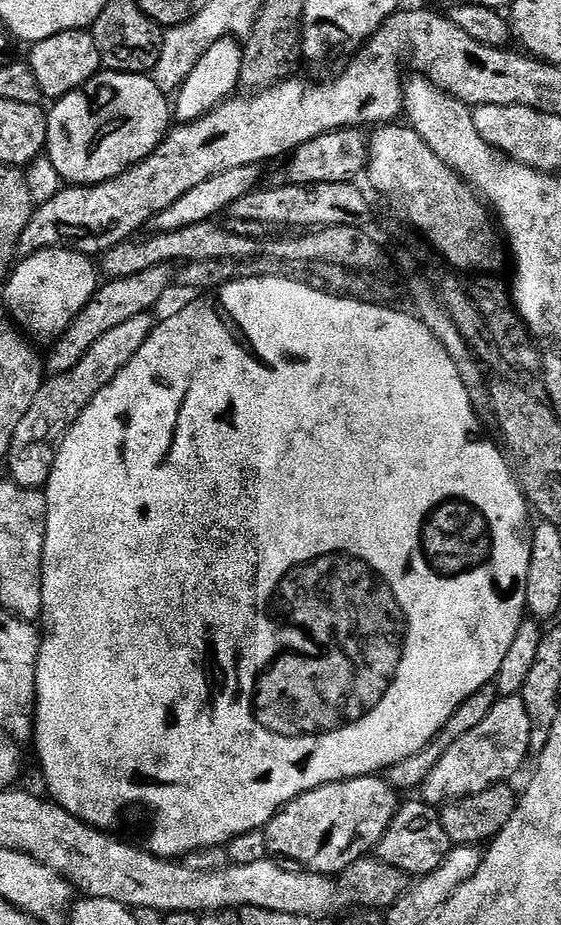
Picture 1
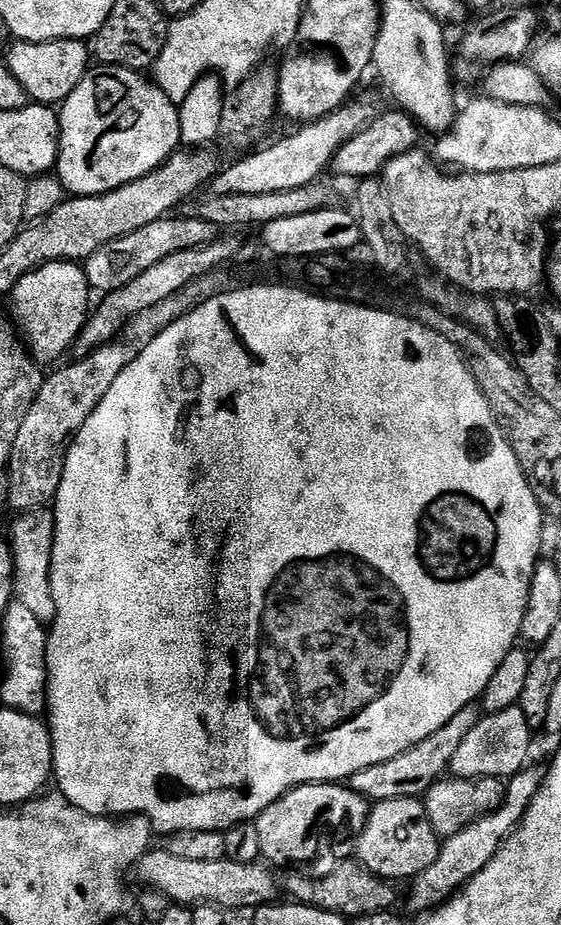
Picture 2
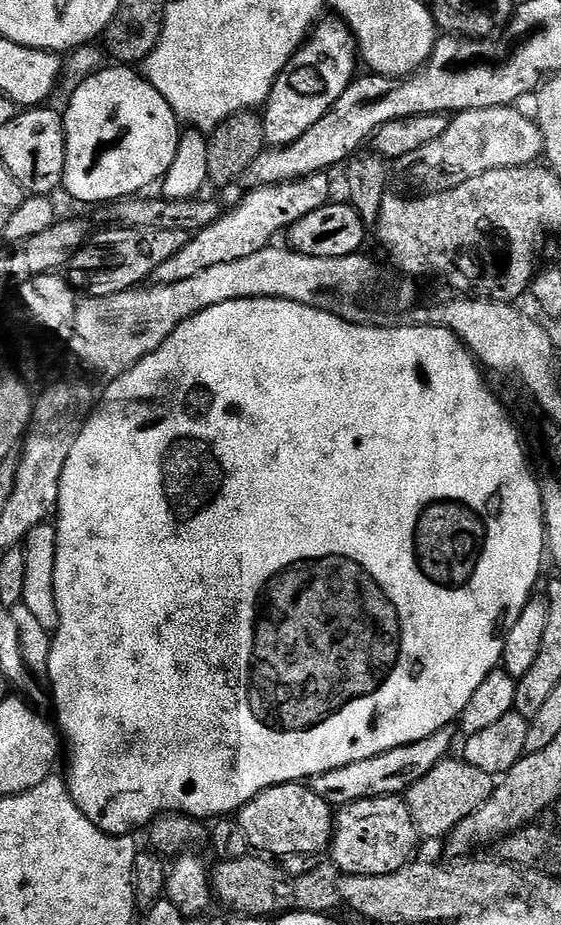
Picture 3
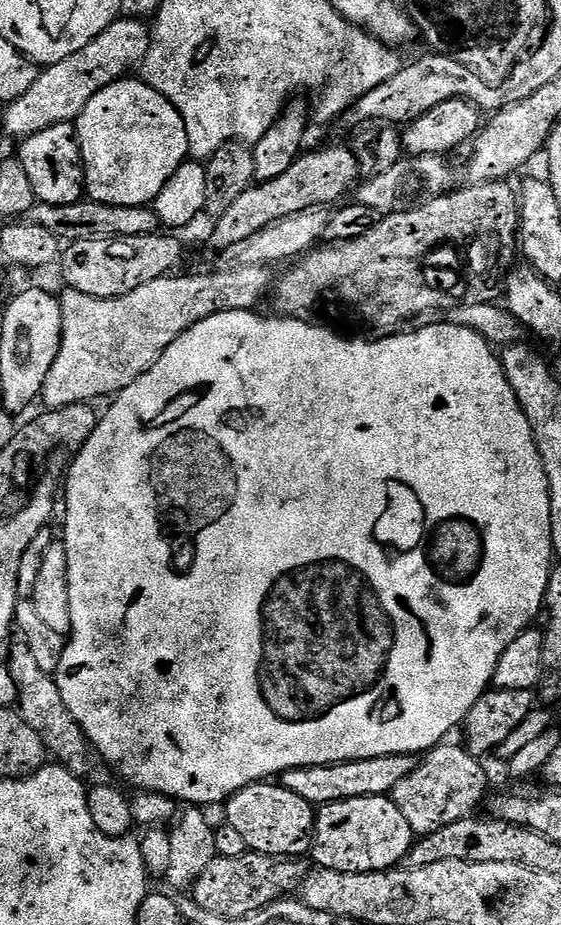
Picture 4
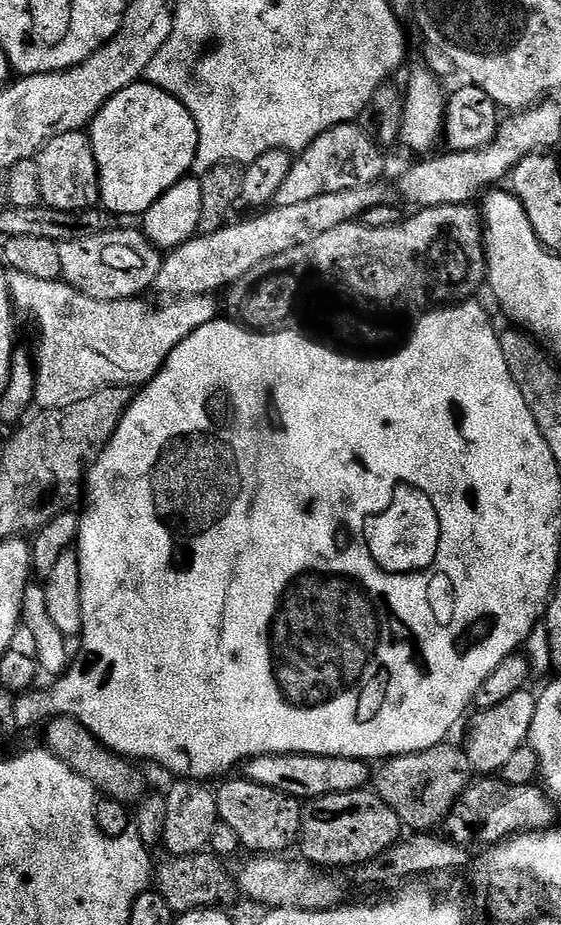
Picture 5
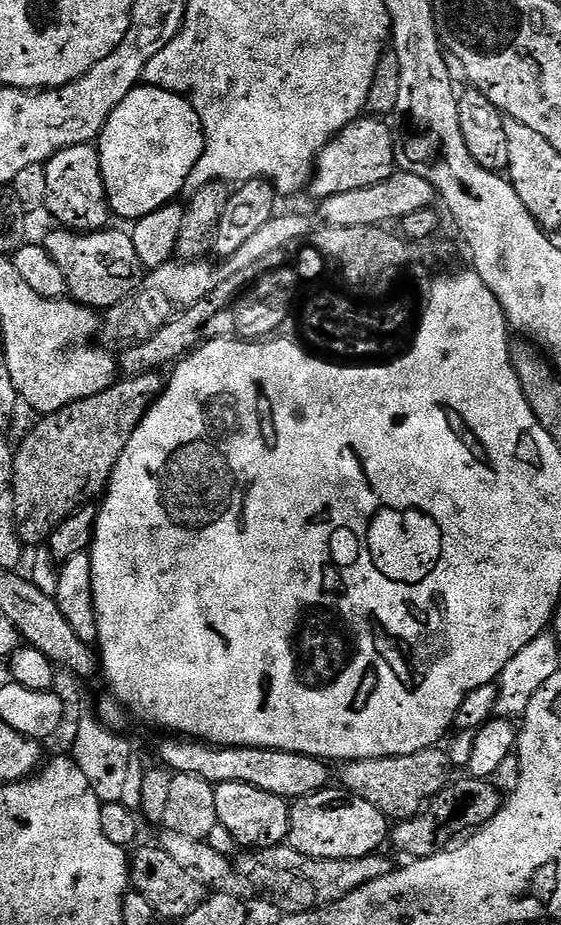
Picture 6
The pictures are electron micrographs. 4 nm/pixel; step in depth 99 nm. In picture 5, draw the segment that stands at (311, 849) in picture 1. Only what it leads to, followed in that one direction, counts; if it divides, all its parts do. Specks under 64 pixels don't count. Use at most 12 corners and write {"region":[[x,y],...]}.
{"region":[[237,778],[215,789],[219,823],[252,854],[300,839],[301,801]]}

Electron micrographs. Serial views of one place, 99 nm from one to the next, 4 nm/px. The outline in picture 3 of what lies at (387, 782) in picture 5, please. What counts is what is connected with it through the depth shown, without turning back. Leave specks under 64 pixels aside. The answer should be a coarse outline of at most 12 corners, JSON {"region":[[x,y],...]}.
{"region":[[438,762],[406,793],[425,841],[443,841],[495,790],[486,768]]}

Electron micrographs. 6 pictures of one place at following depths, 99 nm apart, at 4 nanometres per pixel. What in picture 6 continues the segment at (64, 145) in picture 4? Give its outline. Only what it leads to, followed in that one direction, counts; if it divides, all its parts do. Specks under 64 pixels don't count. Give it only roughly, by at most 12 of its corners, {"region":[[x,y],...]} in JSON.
{"region":[[70,146],[44,165],[57,225],[107,229],[100,153]]}

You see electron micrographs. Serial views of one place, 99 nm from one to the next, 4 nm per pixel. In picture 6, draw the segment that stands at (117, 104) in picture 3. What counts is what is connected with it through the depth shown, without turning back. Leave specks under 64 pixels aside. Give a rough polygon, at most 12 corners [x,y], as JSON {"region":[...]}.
{"region":[[137,86],[98,137],[127,222],[184,192],[204,127],[184,96]]}

